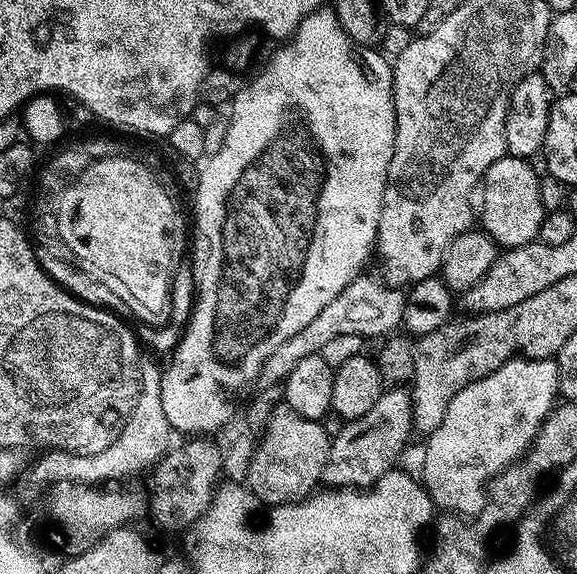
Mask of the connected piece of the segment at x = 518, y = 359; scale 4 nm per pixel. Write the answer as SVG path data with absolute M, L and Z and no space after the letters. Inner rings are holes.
M518 355L504 361L493 373L465 385L447 403L447 415L443 423L428 434L425 445L425 462L421 465L420 480L433 499L434 506L466 519L481 512L487 505L487 486L502 469L508 469L514 461L533 444L545 416L552 413L558 400L557 362L544 357Z

